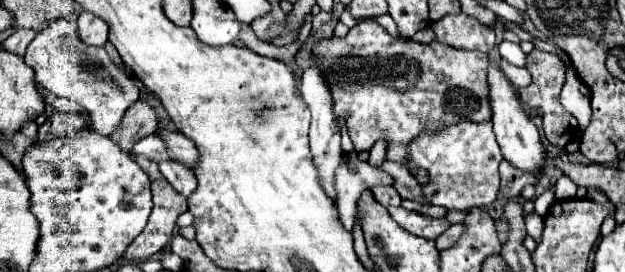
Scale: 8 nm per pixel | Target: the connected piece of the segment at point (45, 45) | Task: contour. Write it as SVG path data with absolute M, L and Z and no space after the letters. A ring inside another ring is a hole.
M57 19L37 33L25 51L25 63L35 71L35 81L39 85L57 97L67 97L81 105L89 113L91 125L101 135L111 135L111 131L121 129L123 115L135 103L135 93L139 93L135 79L125 75L121 67L111 61L105 47L81 43L75 23L67 27L67 19Z

